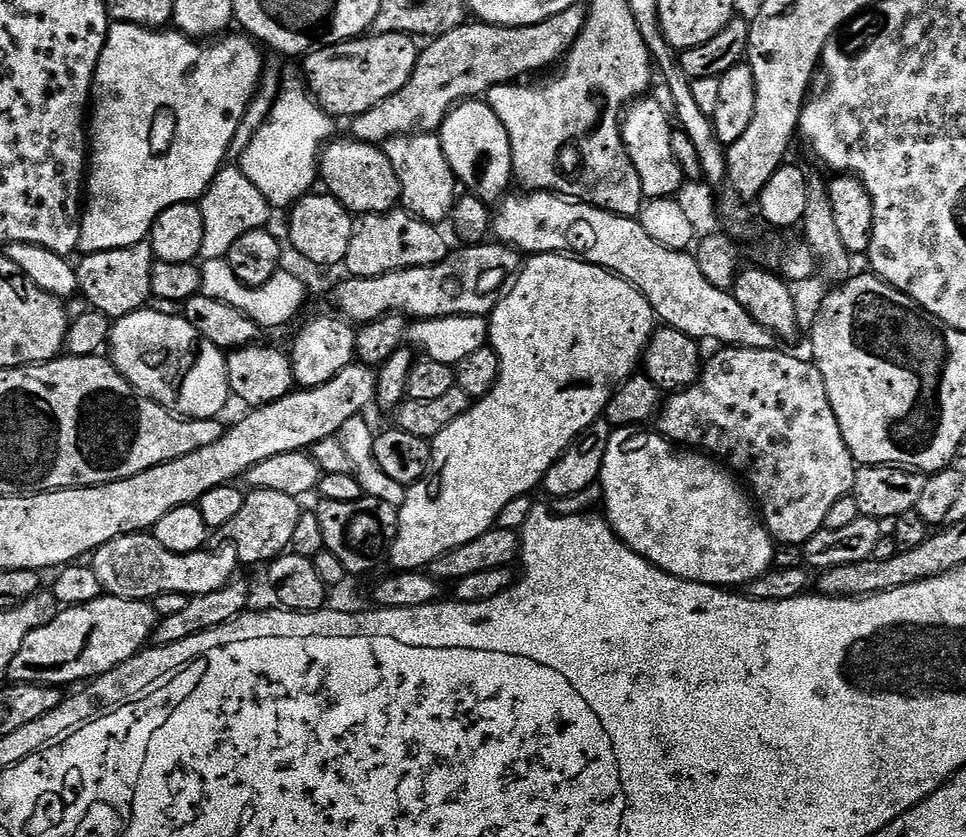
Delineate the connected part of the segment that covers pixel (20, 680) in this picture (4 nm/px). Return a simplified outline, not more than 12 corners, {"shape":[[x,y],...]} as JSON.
{"shape":[[101,594],[34,630],[7,679],[91,681],[143,652],[146,600]]}

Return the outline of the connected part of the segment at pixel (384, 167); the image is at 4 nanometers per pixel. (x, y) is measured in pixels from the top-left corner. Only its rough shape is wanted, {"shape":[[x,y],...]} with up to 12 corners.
{"shape":[[333,139],[327,195],[353,214],[390,212],[400,183],[383,147]]}

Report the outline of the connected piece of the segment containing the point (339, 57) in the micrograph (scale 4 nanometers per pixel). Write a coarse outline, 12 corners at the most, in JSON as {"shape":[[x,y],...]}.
{"shape":[[365,34],[302,60],[313,100],[351,118],[398,94],[418,44]]}

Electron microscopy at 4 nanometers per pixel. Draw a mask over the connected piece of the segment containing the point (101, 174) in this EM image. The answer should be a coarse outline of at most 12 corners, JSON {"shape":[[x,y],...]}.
{"shape":[[113,23],[90,100],[81,253],[199,201],[266,67]]}

